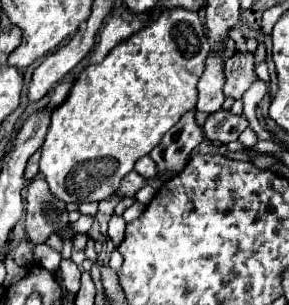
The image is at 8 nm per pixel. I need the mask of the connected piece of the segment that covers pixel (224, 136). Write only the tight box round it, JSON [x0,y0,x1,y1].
[203,109,249,143]

